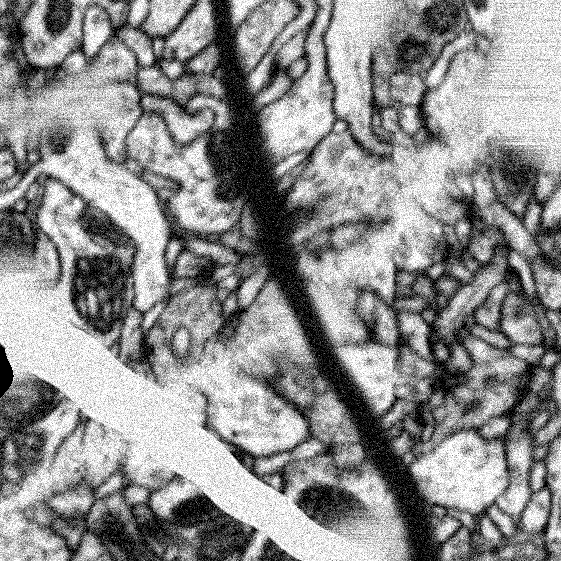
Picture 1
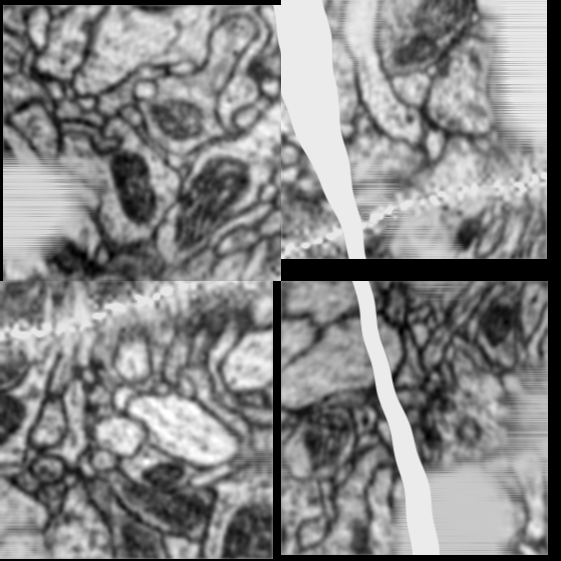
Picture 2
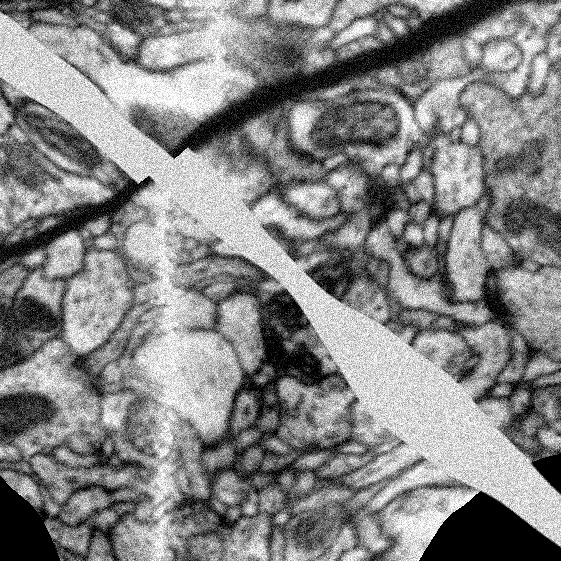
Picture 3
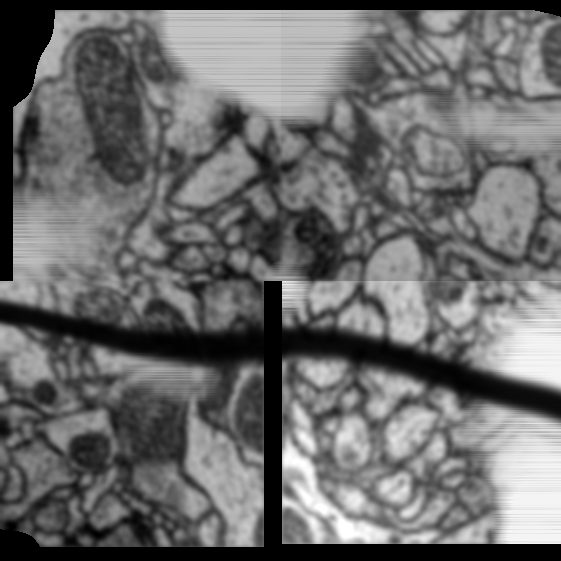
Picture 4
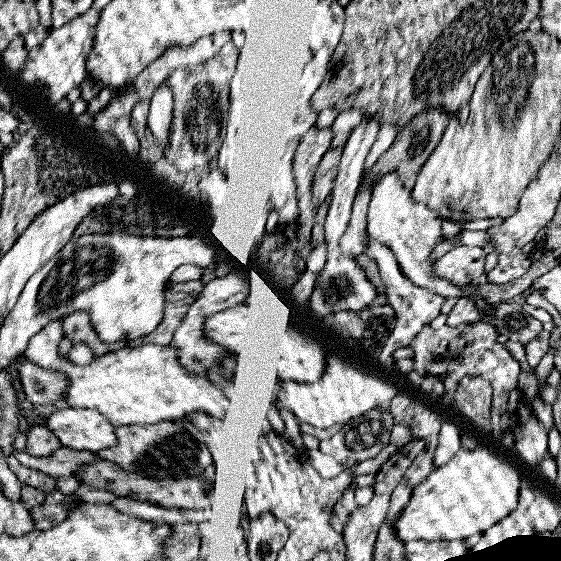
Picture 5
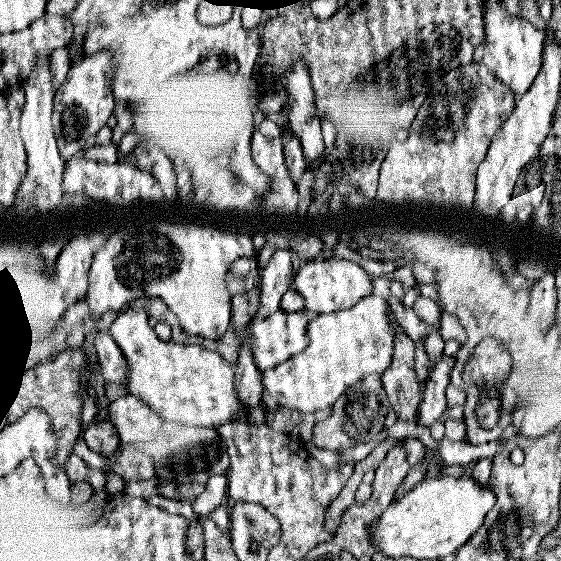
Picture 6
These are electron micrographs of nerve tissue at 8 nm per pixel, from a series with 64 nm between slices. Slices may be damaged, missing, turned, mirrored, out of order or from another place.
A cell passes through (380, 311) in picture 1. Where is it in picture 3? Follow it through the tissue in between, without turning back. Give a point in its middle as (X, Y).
(249, 405)

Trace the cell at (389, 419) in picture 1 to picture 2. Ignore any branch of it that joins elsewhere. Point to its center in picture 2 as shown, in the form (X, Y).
(412, 373)

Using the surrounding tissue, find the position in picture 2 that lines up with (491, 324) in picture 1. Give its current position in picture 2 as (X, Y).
(472, 343)

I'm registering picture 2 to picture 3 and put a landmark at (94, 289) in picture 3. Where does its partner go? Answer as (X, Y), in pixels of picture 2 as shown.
(160, 425)

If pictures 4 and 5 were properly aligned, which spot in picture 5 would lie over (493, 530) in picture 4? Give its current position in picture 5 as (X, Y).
(21, 532)

